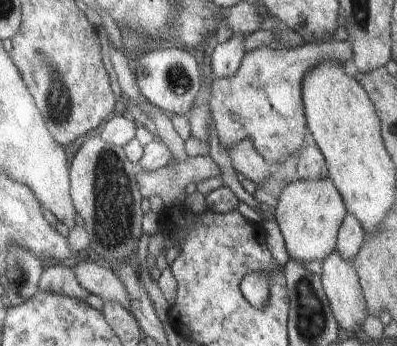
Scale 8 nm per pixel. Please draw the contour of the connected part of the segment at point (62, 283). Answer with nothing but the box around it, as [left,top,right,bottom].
[39,265,90,300]

